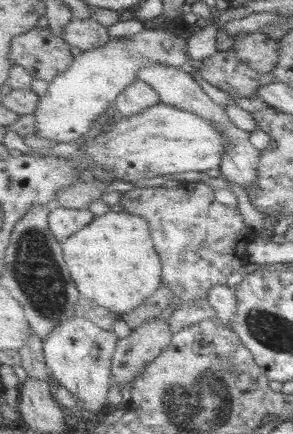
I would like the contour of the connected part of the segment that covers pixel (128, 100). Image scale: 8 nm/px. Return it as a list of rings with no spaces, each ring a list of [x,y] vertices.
[[[140,79],[138,83],[127,88],[115,104],[123,117],[136,116],[149,108],[162,104],[159,94],[151,84]]]

